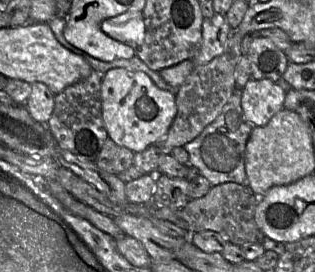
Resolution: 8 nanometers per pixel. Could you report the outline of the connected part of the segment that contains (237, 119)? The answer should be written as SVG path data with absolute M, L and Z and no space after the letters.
M237 86L221 114L202 133L183 147L189 154L189 163L198 168L212 186L233 182L247 185L246 148L255 126L244 118L241 104L242 89Z

